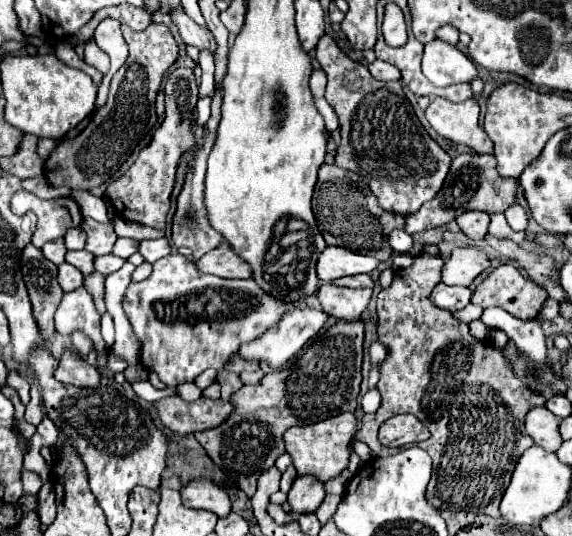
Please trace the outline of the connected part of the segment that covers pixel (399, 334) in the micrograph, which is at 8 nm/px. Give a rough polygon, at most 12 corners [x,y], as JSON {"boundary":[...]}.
{"boundary":[[416,255],[376,301],[380,425],[430,431],[438,511],[500,517],[524,415],[546,399],[490,341],[432,305]]}

